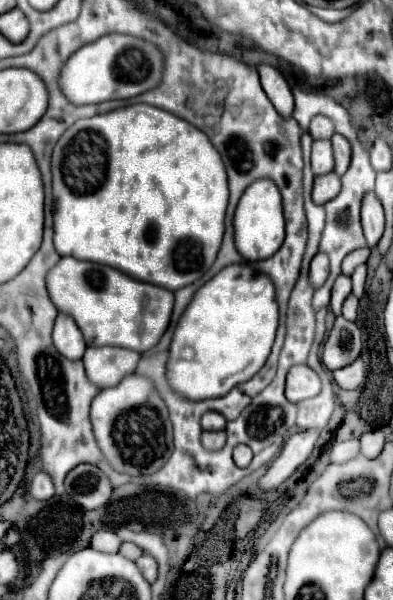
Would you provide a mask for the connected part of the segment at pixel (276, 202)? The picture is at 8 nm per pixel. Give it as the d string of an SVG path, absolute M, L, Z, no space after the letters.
M256 180L254 184L250 184L246 188L246 192L242 194L238 208L236 208L236 216L234 216L234 240L236 240L236 248L238 252L244 256L244 260L248 262L256 262L256 260L264 260L270 258L274 252L278 252L278 248L284 242L284 212L282 212L282 196L280 190L276 188L276 184L272 180Z

